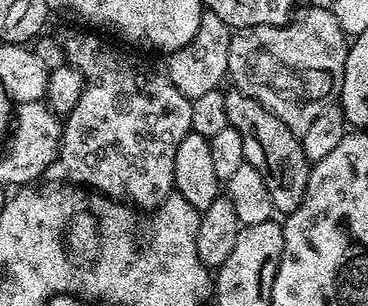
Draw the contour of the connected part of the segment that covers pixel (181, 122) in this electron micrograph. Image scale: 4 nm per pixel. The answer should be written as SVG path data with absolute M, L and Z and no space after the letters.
M73 33L65 41L65 53L68 64L80 71L81 76L85 79L85 89L81 93L79 103L75 103L73 110L67 114L63 121L61 131L61 149L57 152L57 157L51 163L47 177L53 183L72 183L78 187L88 187L90 190L104 193L106 197L114 199L124 199L126 202L132 203L138 210L146 209L152 211L157 206L162 205L164 201L174 192L173 176L175 175L175 151L179 151L179 143L183 143L183 139L192 130L191 111L193 110L193 102L190 98L185 97L179 91L179 87L175 87L175 83L171 83L168 68L152 65L145 57L136 57L133 53L124 53L121 49L116 49L113 45L108 45L105 41L100 41L97 37L92 37L89 33Z

